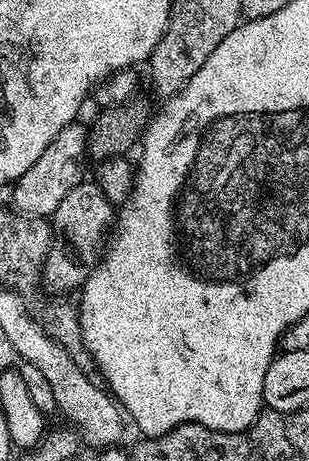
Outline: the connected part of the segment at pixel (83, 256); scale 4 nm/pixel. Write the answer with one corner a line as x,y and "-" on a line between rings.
82,179
78,185
71,187
71,192
55,207
51,218
53,227
53,248
50,249
49,255
43,266
43,285
46,285
53,295
69,295
72,291
80,290
85,280
92,275
97,264
103,260
103,246
110,236
111,230
115,225
115,206
113,202
103,195
103,191
98,187
96,180

